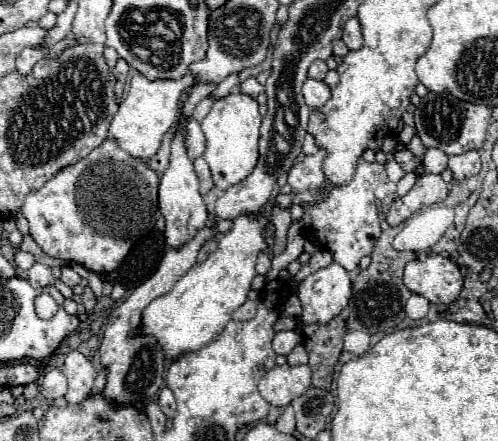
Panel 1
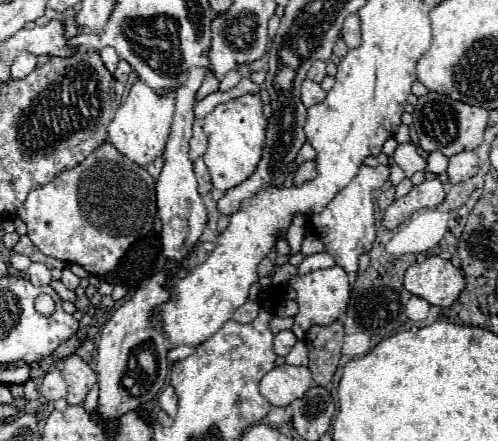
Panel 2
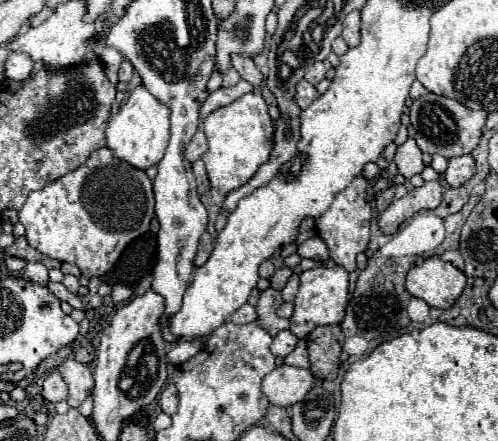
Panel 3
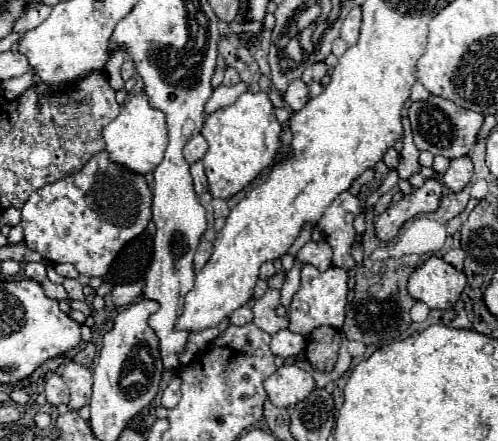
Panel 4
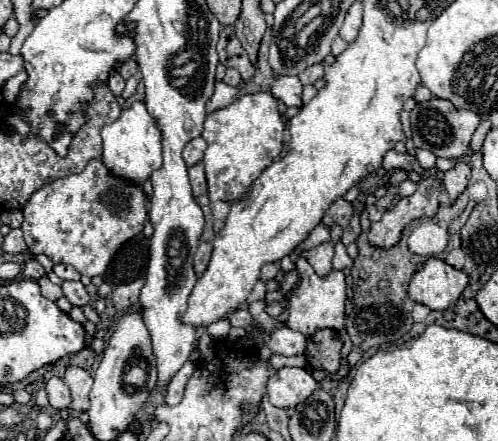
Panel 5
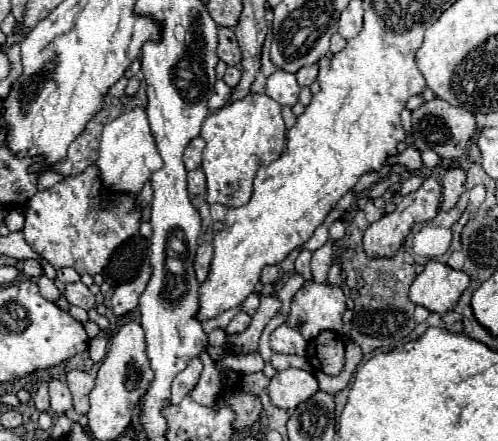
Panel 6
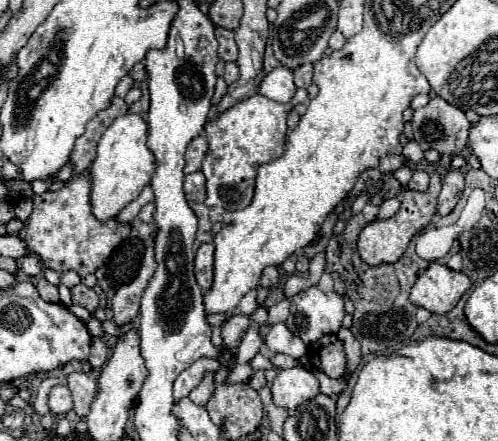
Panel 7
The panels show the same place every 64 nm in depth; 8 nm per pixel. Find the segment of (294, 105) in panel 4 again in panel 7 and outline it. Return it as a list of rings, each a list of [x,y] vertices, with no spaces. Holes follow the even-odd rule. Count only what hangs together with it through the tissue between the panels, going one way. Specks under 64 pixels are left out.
[[[278,66],[270,74],[266,74],[264,80],[262,80],[262,84],[260,84],[260,94],[264,94],[270,100],[282,102],[282,104],[290,102],[292,96],[296,94],[292,70],[284,68],[284,66]]]

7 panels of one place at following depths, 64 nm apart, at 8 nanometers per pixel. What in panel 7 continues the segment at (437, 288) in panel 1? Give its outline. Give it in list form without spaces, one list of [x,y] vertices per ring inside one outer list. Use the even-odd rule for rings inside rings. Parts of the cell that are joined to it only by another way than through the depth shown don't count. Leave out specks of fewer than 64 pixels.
[[[430,262],[426,272],[420,274],[412,286],[410,300],[412,304],[422,306],[432,314],[446,314],[458,304],[460,296],[470,286],[472,284],[466,274],[454,272],[438,262]]]

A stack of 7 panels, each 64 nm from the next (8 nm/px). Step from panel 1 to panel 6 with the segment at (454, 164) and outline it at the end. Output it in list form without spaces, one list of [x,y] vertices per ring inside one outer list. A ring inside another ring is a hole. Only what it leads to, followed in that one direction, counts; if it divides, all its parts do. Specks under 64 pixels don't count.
[[[450,168],[442,178],[442,186],[444,186],[442,210],[450,210],[458,202],[460,194],[466,190],[466,172],[462,168]]]

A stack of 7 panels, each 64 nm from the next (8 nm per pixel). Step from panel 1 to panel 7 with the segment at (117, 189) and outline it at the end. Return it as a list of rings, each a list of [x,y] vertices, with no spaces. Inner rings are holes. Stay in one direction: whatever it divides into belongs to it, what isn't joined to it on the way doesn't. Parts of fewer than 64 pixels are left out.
[[[84,172],[76,180],[68,180],[56,192],[48,190],[40,196],[32,196],[34,210],[26,222],[26,244],[38,254],[46,268],[58,274],[66,270],[78,272],[78,276],[94,274],[110,256],[110,252],[130,234],[130,224],[120,224],[116,218],[100,222],[92,214],[90,206],[90,174]]]

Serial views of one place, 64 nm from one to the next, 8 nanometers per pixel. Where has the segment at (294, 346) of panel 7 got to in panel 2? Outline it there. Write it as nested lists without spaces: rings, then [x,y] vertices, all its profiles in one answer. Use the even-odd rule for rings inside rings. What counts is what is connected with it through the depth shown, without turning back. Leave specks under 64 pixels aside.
[[[284,330],[284,332],[278,332],[276,336],[274,336],[274,352],[278,354],[278,356],[286,356],[290,350],[292,350],[292,346],[296,344],[296,336],[294,336],[294,332],[292,330]]]

